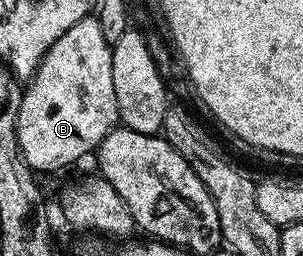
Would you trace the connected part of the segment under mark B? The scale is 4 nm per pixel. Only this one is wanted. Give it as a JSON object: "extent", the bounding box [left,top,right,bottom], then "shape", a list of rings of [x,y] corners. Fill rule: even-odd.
{"extent":[16,16,120,172],"shape":[[[99,16],[83,17],[53,43],[27,85],[20,95],[16,139],[33,172],[56,171],[87,153],[95,154],[102,139],[117,128],[120,112],[114,95],[112,47],[102,35]]]}

